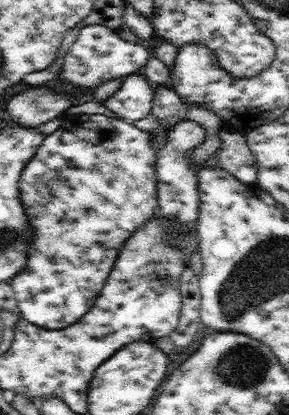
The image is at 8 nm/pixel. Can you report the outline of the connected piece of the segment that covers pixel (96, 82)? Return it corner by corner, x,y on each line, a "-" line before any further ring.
92,24
80,26
80,32
73,46
69,48
67,56
61,63
61,76
56,79
55,83
71,83
82,89
86,87
100,86
107,80
114,78
123,78
129,76
147,64
147,60
153,57
151,50
147,50
142,45
127,41
109,27
102,24

